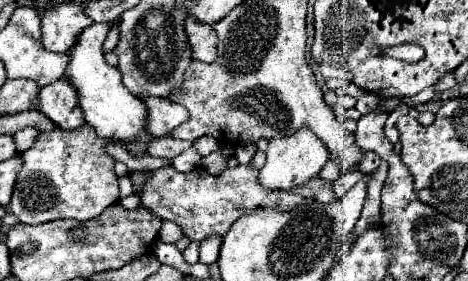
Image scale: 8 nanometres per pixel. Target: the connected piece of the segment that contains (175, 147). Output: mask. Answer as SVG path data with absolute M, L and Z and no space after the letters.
M164 136L164 138L152 138L148 144L148 154L150 156L160 156L160 158L174 158L178 156L182 150L190 148L190 142L184 140L174 140L172 136Z

